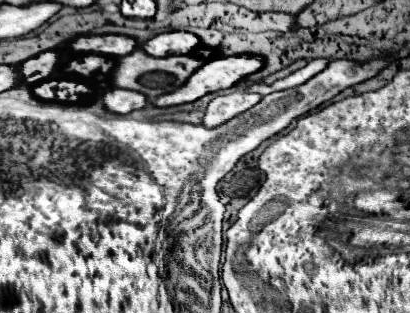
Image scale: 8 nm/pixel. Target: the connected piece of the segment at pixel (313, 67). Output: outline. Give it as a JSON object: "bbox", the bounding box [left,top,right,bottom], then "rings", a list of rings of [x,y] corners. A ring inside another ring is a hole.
{"bbox":[275,58,331,90],"rings":[[[317,58],[317,60],[311,60],[311,62],[307,62],[303,68],[299,68],[297,72],[293,72],[293,74],[289,74],[287,78],[283,78],[283,80],[277,80],[275,82],[275,90],[287,90],[287,88],[297,88],[297,86],[301,86],[301,84],[305,84],[307,80],[311,80],[315,74],[319,74],[321,70],[325,70],[325,66],[329,64],[331,60],[329,58]]]}

